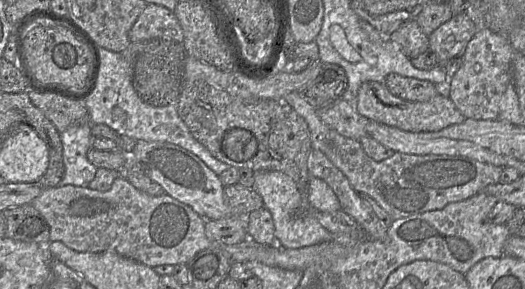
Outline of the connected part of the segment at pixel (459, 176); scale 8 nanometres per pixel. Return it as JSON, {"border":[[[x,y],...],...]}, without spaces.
{"border":[[[291,92],[283,100],[307,123],[312,148],[322,152],[347,178],[352,188],[360,195],[373,199],[383,208],[393,221],[429,211],[440,210],[446,205],[470,198],[488,185],[497,184],[503,167],[479,162],[464,156],[410,155],[395,152],[390,158],[376,162],[364,151],[360,141],[346,138],[331,129],[317,114],[317,109],[327,108],[334,102],[315,102],[301,92]]]}

